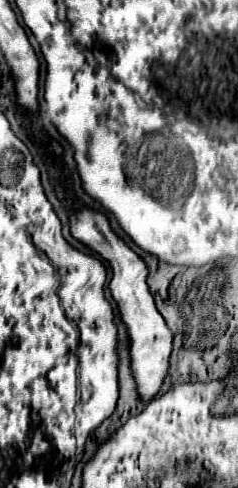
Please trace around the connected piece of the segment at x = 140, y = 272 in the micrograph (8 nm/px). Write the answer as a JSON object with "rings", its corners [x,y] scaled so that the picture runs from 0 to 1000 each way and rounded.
{"rings":[[[332,424],[290,432],[298,445],[298,482],[332,490],[340,498],[374,502],[391,514],[408,514],[475,551],[475,572],[458,580],[458,596],[475,617],[492,621],[492,641],[517,666],[534,670],[534,691],[542,691],[542,740],[550,740],[550,764],[576,789],[576,809],[601,826],[626,826],[676,797],[702,760],[710,760],[710,732],[727,715],[727,682],[710,678],[693,654],[651,629],[643,609],[626,605],[609,568],[618,568],[618,547],[592,535],[592,527],[550,514],[458,465],[458,453],[433,436]]]}

